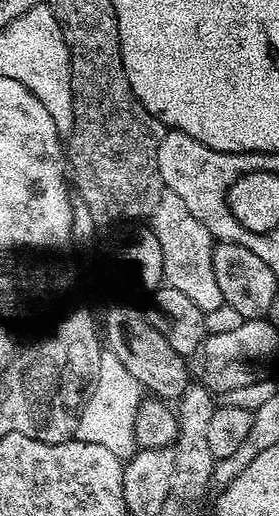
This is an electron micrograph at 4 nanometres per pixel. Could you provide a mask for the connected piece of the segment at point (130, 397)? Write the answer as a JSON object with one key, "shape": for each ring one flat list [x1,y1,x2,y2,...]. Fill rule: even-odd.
{"shape":[[108,354,101,358,101,377,89,393,89,399,81,407,81,416,77,419,76,439,83,442,95,442,95,446,103,446,111,450,111,454,122,458,133,456,138,450,135,442,135,414,143,399,140,384,131,382,123,362]]}

